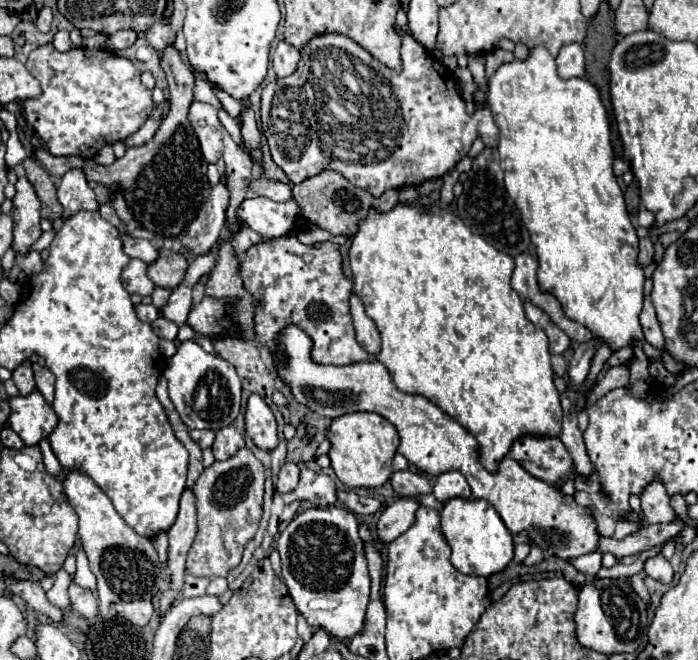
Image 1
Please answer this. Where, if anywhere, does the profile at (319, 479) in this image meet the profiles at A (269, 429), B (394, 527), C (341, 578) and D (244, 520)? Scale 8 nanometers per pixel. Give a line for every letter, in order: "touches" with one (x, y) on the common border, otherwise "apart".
A: apart
B: apart
C: touches (324, 506)
D: apart

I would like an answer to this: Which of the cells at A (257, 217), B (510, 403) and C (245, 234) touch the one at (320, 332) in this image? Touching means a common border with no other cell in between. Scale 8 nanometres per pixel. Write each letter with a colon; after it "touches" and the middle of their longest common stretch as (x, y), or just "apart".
A: touches (277, 237)
B: touches (352, 286)
C: touches (252, 246)

